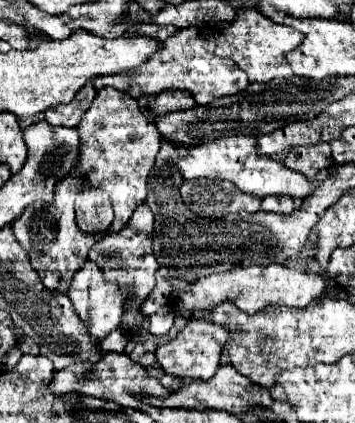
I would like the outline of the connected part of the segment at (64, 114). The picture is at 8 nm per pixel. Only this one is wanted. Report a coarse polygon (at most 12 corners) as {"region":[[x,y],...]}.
{"region":[[86,83],[66,105],[50,107],[44,118],[50,125],[76,127],[96,89]]}

